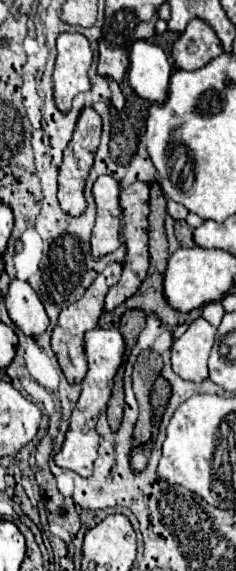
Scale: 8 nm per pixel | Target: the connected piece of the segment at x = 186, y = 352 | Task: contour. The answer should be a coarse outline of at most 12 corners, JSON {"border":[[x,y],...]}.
{"border":[[198,318],[172,344],[172,370],[208,378],[217,328]]}

